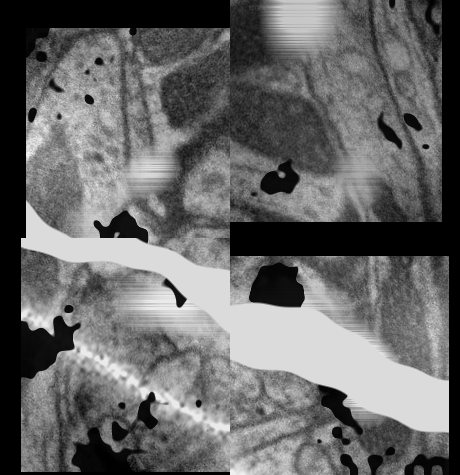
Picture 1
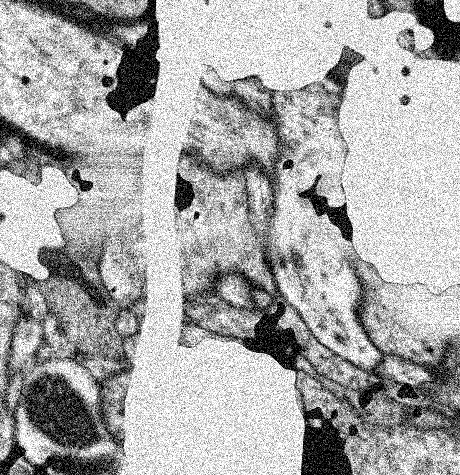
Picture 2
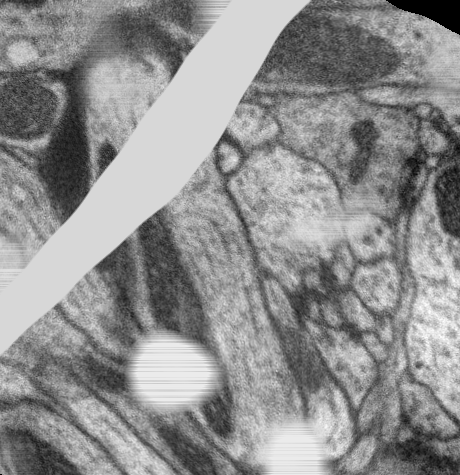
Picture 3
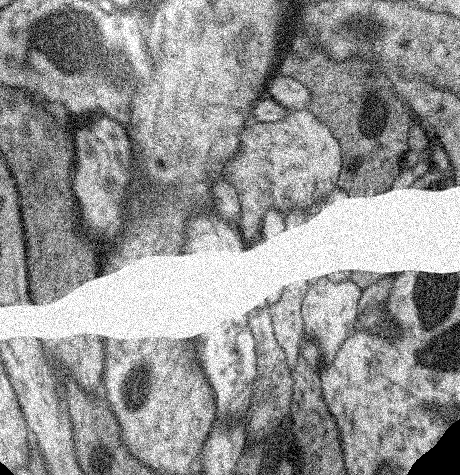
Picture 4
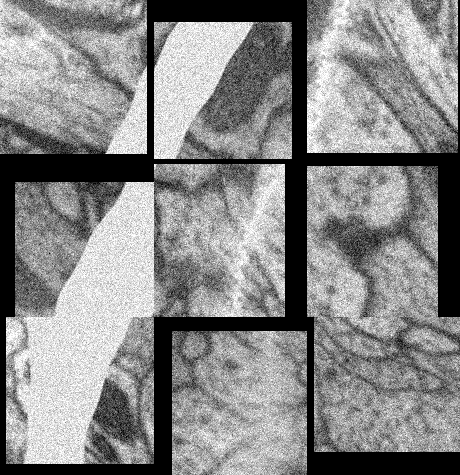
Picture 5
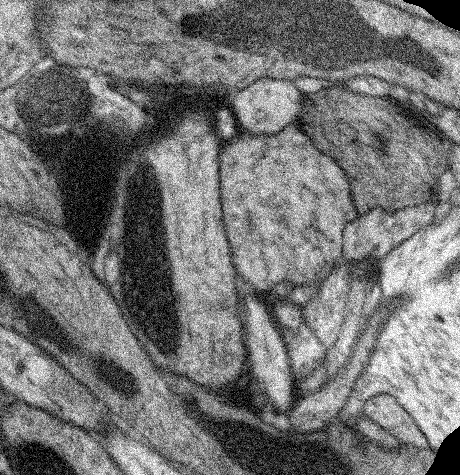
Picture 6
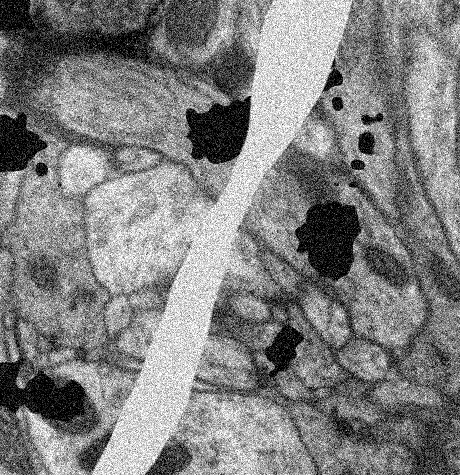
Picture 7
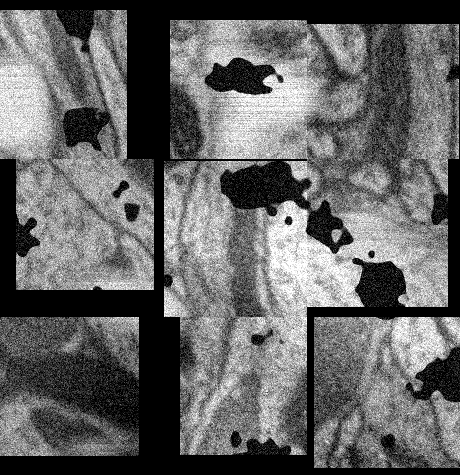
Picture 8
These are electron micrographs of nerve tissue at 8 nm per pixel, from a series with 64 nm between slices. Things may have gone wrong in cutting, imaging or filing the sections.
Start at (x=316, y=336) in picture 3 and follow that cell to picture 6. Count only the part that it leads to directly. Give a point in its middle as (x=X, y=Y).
(x=307, y=352)

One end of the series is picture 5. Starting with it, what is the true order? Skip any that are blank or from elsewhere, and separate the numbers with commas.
5, 2, 4, 7, 3, 8, 6, 1

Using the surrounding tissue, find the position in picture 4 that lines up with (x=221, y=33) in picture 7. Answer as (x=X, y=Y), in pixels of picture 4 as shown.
(x=72, y=88)

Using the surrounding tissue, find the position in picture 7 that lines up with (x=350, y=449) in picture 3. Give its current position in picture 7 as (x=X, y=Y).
(x=368, y=379)

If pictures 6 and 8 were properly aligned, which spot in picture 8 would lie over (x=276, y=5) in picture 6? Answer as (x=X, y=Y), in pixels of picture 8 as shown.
(x=213, y=450)

